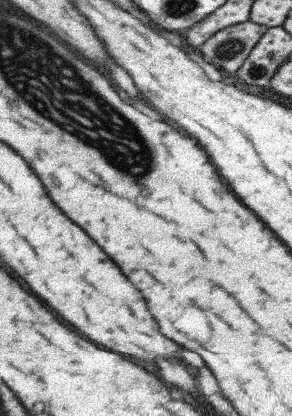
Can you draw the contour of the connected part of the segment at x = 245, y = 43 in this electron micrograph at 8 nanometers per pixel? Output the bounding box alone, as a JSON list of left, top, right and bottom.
[197,21,266,73]

